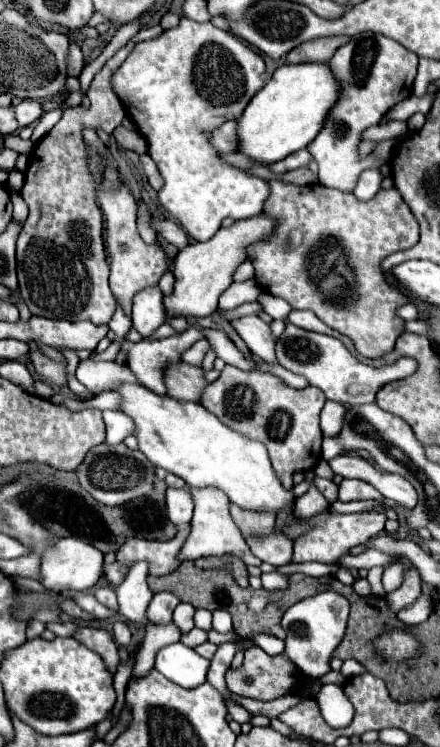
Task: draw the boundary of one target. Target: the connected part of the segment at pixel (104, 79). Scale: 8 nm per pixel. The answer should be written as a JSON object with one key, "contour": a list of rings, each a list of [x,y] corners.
{"contour":[[[126,44],[120,48],[106,64],[104,68],[94,76],[86,96],[90,100],[90,106],[72,106],[64,108],[60,122],[40,140],[36,142],[34,150],[28,154],[28,170],[26,182],[22,188],[24,202],[30,208],[30,214],[24,222],[24,228],[18,238],[16,258],[18,258],[18,282],[20,282],[20,294],[28,308],[44,308],[52,310],[52,316],[64,316],[68,320],[90,320],[94,324],[106,324],[114,310],[116,302],[112,298],[110,286],[108,286],[108,264],[106,264],[106,250],[102,240],[102,210],[96,202],[96,176],[88,168],[88,148],[82,140],[84,126],[90,126],[94,130],[104,130],[106,134],[112,134],[112,130],[122,122],[126,116],[126,108],[122,106],[120,98],[112,90],[112,74],[114,70],[124,62],[124,58],[130,54],[134,44]]]}

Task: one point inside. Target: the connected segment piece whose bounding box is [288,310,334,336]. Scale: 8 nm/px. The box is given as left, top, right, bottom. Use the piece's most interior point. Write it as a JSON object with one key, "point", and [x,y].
{"point":[302,318]}

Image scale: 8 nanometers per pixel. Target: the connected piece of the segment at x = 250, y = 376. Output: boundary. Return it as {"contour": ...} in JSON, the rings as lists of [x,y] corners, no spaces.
{"contour":[[[224,366],[220,378],[208,384],[200,396],[200,404],[216,414],[224,426],[266,446],[272,468],[288,490],[294,486],[292,476],[296,472],[312,470],[322,458],[322,430],[318,414],[324,408],[324,402],[326,398],[320,388],[308,386],[296,390],[270,372],[240,370],[236,366]]]}

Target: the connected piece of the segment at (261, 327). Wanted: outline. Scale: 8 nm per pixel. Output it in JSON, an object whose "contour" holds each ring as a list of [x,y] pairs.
{"contour":[[[242,316],[236,320],[230,320],[230,324],[234,326],[234,330],[238,332],[238,336],[246,342],[246,346],[250,348],[250,352],[258,358],[262,358],[268,364],[276,362],[274,356],[274,338],[270,334],[270,326],[266,322],[262,322],[258,316]]]}

